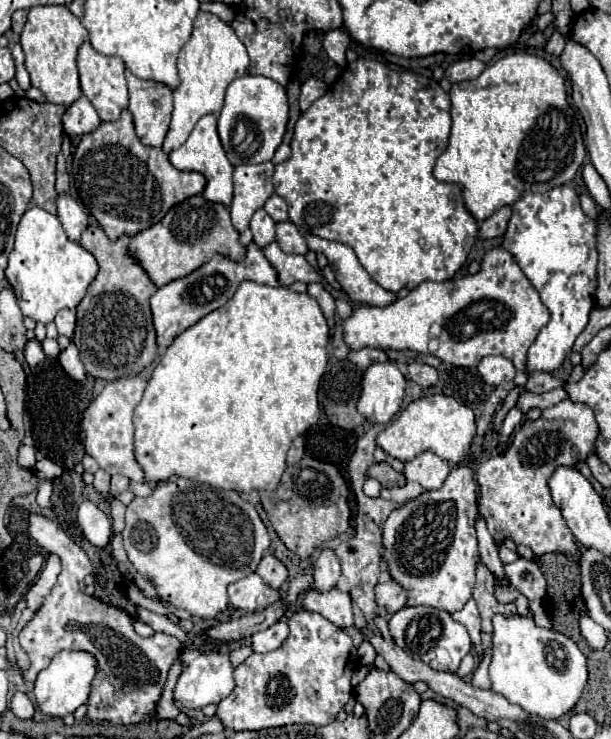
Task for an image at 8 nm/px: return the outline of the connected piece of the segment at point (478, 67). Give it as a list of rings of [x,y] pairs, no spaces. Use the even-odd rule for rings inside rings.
[[[471,57],[471,59],[463,59],[463,61],[453,63],[453,65],[445,71],[445,77],[447,77],[451,83],[461,83],[461,81],[469,81],[469,79],[479,77],[479,73],[481,73],[483,69],[485,69],[485,63],[481,63],[479,59]]]

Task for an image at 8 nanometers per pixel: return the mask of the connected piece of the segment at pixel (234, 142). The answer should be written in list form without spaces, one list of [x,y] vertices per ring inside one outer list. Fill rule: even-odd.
[[[243,75],[235,79],[225,91],[225,105],[219,113],[219,137],[231,165],[265,163],[273,157],[285,135],[289,103],[285,89],[269,77]]]

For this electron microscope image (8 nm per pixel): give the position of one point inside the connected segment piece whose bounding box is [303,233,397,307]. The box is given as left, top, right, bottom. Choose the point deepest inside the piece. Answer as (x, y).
(362, 290)

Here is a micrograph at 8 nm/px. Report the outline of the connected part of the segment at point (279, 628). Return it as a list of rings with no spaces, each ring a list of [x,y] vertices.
[[[277,621],[273,623],[269,629],[259,631],[251,637],[251,649],[253,653],[269,653],[273,649],[277,649],[289,635],[289,627],[285,621]]]

